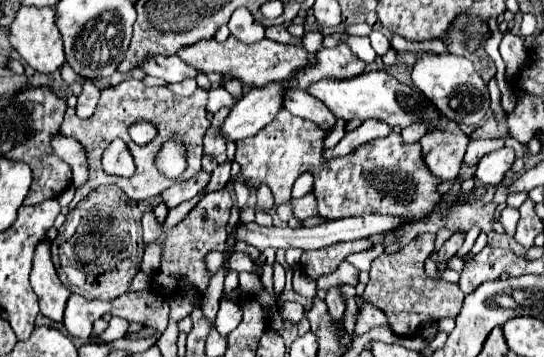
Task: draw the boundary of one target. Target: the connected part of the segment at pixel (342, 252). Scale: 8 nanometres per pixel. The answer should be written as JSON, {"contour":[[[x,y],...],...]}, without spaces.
{"contour":[[[356,239],[348,243],[336,243],[330,245],[328,249],[318,249],[318,251],[304,251],[302,253],[302,269],[308,277],[318,279],[324,273],[332,273],[338,269],[338,265],[346,259],[346,255],[356,253],[356,251],[366,251],[370,247],[368,239]]]}

